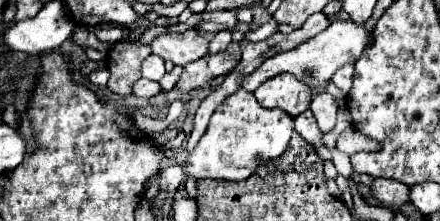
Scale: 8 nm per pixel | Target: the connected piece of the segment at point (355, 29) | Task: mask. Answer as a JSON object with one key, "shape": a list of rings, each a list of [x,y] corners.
{"shape":[[[332,22],[324,32],[320,32],[316,38],[288,50],[282,54],[276,54],[274,58],[268,58],[266,62],[262,62],[252,74],[244,76],[240,82],[240,88],[246,92],[254,92],[262,82],[274,78],[276,74],[282,72],[290,72],[294,76],[298,76],[302,82],[306,82],[312,88],[324,86],[324,82],[330,82],[332,74],[344,66],[344,64],[354,64],[356,58],[362,54],[362,50],[368,46],[368,42],[372,40],[372,34],[366,34],[364,26],[358,26],[354,22]]]}

